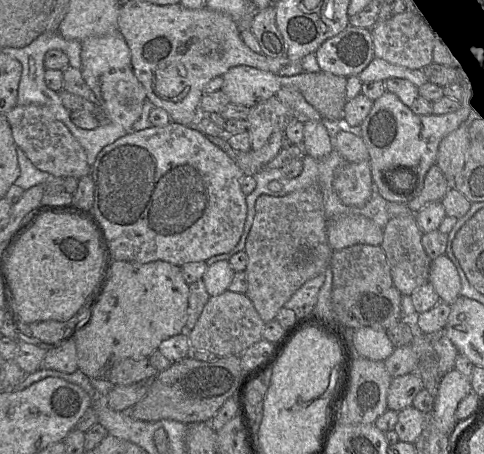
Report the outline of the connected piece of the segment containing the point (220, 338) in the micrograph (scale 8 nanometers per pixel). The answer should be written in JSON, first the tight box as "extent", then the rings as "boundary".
{"extent":[188,291,265,357],"boundary":[[[225,291],[210,297],[195,327],[188,333],[193,350],[204,350],[218,357],[241,356],[252,345],[259,342],[265,327],[253,303],[245,294]]]}

